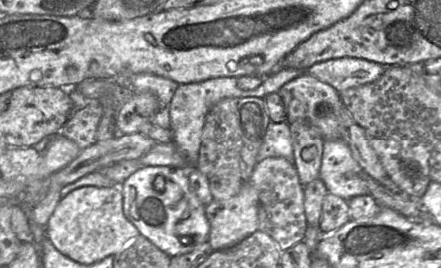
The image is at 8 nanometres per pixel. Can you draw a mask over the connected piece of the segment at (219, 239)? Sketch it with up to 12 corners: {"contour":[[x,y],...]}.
{"contour":[[245,182],[206,205],[208,243],[230,248],[259,230],[259,195]]}

